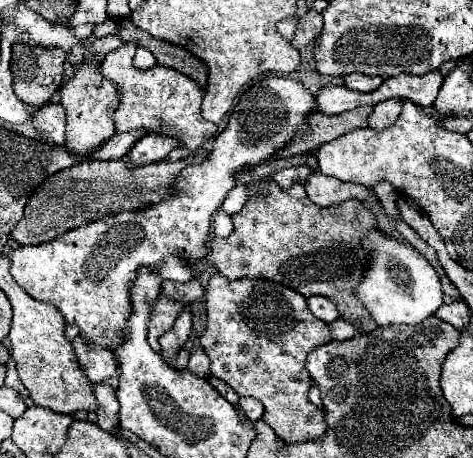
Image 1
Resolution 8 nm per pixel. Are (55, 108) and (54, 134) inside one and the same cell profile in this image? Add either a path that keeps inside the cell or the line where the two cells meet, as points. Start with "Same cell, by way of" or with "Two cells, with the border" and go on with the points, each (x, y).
Same cell, by way of (56, 134)

